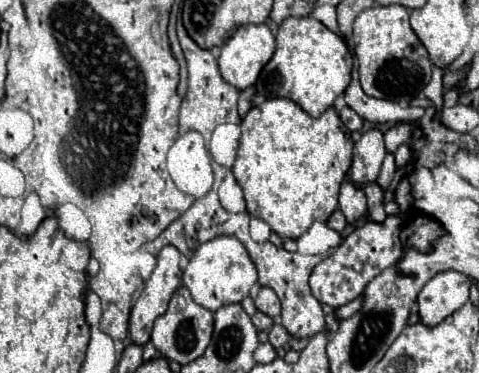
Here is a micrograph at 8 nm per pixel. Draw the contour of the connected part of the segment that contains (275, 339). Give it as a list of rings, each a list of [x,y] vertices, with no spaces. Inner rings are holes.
[[[277,322],[271,330],[269,330],[269,344],[277,350],[277,348],[281,348],[283,344],[287,344],[289,342],[289,336],[287,336],[287,330]]]

